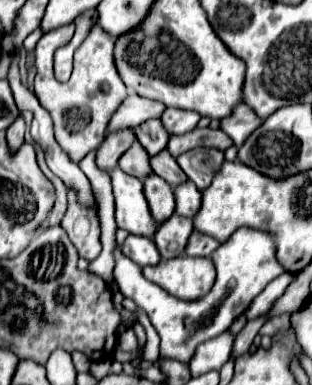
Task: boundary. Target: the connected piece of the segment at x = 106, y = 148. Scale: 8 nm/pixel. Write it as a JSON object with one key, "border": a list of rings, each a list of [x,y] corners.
{"border":[[[122,128],[122,130],[116,130],[116,132],[108,134],[108,138],[96,150],[98,168],[106,170],[106,172],[116,168],[118,160],[120,160],[120,154],[124,154],[124,150],[128,150],[128,146],[132,146],[134,142],[136,142],[134,128]]]}

